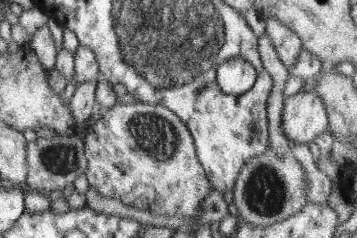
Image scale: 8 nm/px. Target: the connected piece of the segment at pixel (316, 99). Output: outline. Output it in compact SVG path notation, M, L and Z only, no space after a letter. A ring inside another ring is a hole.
M313 91L298 92L284 99L284 111L282 114L283 134L289 143L308 145L315 136L328 130L328 114L322 98Z

